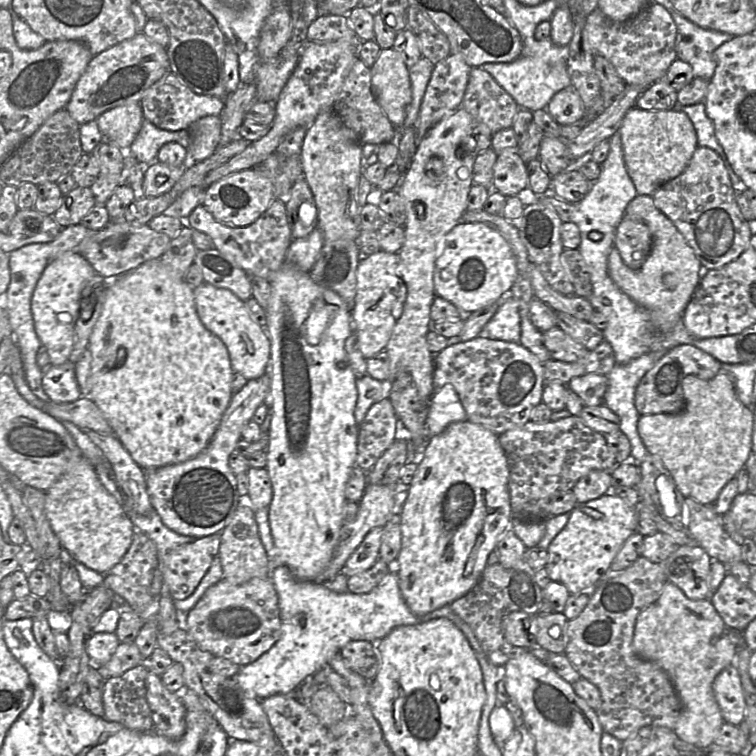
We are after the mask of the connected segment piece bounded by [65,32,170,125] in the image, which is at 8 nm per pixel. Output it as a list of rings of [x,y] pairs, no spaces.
[[[143,32],[124,40],[95,55],[78,80],[65,109],[80,125],[96,120],[99,115],[117,106],[139,102],[144,93],[160,78],[170,71],[167,48],[148,39]]]

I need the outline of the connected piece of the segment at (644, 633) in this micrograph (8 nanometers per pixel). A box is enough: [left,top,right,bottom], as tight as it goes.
[633,581,737,750]

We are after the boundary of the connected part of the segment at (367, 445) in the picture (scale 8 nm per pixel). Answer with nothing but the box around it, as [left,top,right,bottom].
[356,398,397,472]

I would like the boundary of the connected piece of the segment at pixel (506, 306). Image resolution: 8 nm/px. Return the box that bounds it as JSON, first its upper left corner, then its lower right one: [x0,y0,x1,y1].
[478,292,521,343]

